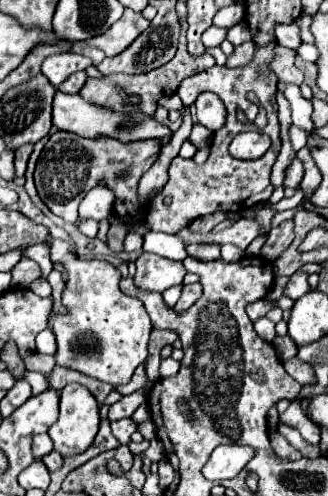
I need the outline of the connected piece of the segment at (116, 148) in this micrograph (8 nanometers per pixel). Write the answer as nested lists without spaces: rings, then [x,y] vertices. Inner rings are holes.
[[[57,131],[49,137],[41,159],[37,161],[35,167],[35,187],[43,203],[55,213],[57,217],[75,223],[77,221],[77,207],[81,199],[85,197],[87,191],[97,187],[97,183],[105,181],[105,187],[113,191],[115,201],[113,201],[113,213],[129,223],[137,225],[143,221],[147,213],[147,205],[157,195],[157,191],[149,193],[147,201],[139,201],[137,195],[137,183],[141,175],[157,161],[161,153],[161,141],[159,139],[149,139],[149,141],[135,141],[135,143],[117,143],[115,139],[109,137],[99,137],[99,139],[83,139],[73,133]]]

